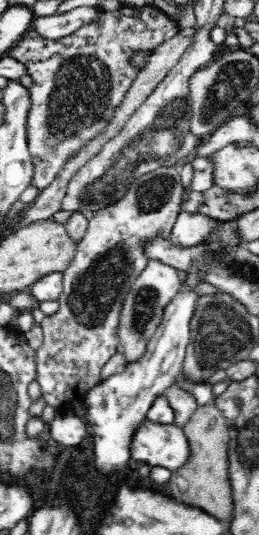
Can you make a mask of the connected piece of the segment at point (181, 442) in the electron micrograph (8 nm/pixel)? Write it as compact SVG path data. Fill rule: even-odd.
M146 417L132 430L128 440L130 458L144 461L151 466L169 468L172 472L188 460L188 441L181 427L171 424L158 424Z

